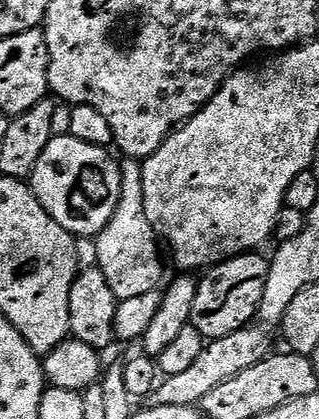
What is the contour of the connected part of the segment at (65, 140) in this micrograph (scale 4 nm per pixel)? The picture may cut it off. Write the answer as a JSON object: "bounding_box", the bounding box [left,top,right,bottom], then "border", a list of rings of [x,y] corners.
{"bounding_box":[29,135,123,238],"border":[[[70,135],[52,136],[29,178],[41,207],[76,238],[98,238],[109,219],[113,219],[113,211],[117,211],[123,171],[120,162],[115,162],[107,152],[102,145],[90,145]]]}

